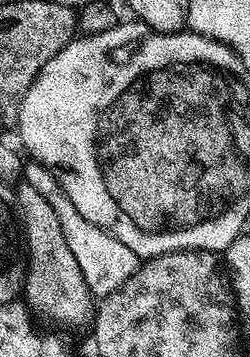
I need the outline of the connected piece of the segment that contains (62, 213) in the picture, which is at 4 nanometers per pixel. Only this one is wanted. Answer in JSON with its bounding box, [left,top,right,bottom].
[23,159,139,299]

